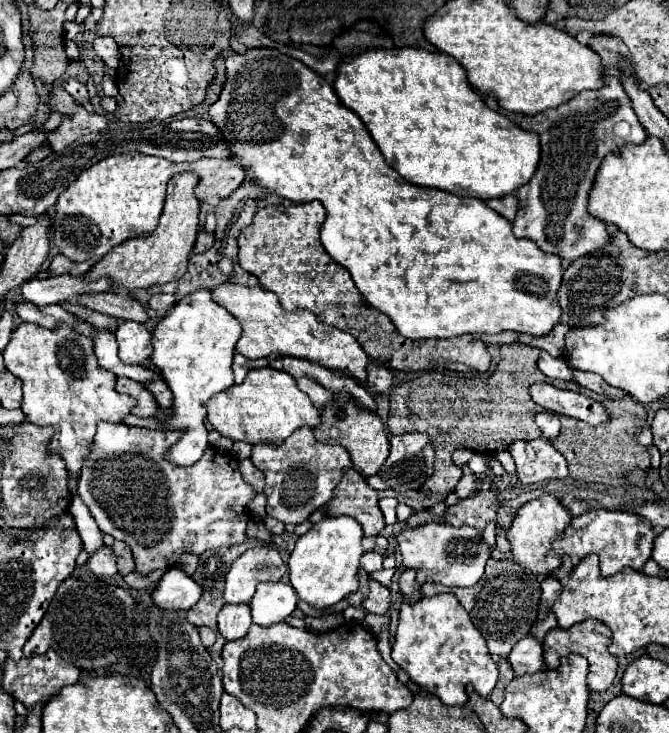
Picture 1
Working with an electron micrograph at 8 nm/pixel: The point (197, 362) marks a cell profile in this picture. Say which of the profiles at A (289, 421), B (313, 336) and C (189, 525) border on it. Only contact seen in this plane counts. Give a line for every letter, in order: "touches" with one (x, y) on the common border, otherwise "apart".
A: touches (209, 398)
B: touches (231, 314)
C: touches (175, 443)

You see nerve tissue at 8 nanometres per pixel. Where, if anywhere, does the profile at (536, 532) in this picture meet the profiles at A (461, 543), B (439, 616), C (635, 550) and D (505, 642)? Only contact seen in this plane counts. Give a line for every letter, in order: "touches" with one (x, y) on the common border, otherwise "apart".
A: apart
B: apart
C: touches (559, 535)
D: touches (524, 570)

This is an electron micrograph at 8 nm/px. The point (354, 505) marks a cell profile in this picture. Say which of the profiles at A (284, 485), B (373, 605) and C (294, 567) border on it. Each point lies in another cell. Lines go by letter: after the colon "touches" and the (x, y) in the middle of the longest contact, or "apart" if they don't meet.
A: touches (337, 485)
B: apart
C: touches (356, 521)

